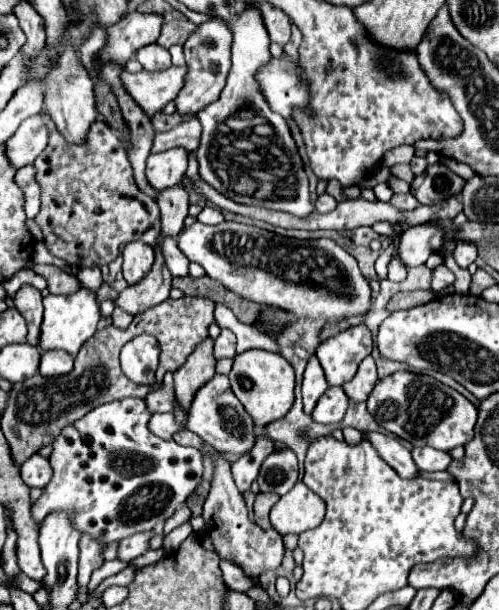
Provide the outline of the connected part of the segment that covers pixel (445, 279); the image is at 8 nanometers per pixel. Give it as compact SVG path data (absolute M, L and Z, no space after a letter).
M441 264L433 270L433 290L439 292L439 290L451 286L453 282L455 282L455 274L445 264Z

